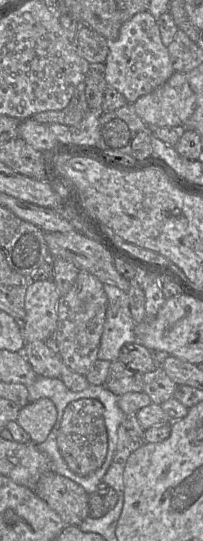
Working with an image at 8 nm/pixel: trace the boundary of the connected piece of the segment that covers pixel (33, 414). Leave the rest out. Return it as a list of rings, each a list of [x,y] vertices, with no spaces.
[[[41,398],[21,407],[17,422],[29,434],[35,444],[43,443],[57,421],[57,409],[53,401]]]

